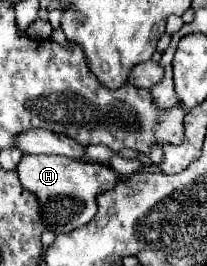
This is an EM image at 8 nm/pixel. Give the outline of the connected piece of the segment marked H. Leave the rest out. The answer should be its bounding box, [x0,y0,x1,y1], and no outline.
[19,156,117,232]

